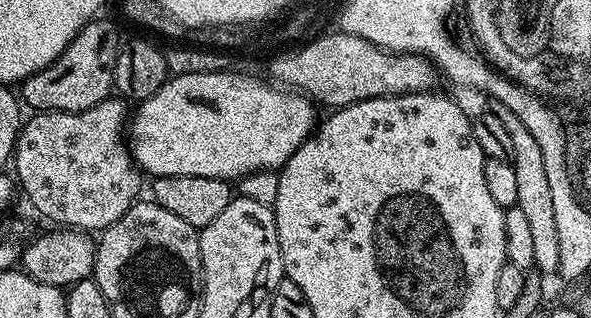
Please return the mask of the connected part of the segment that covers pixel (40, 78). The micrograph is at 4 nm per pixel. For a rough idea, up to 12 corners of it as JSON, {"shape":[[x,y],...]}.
{"shape":[[88,21],[22,82],[32,110],[80,113],[112,96],[113,22]]}

